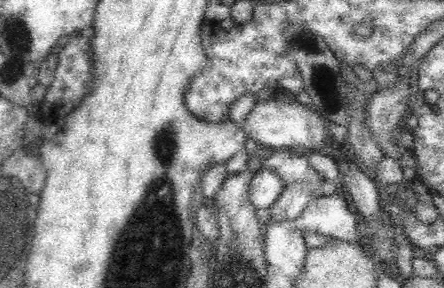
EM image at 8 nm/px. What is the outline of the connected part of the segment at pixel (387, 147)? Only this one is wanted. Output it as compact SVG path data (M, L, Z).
M402 75L390 88L379 88L366 102L367 124L379 142L383 154L396 158L402 150L390 142L393 131L401 126L407 117L406 109L416 87Z

